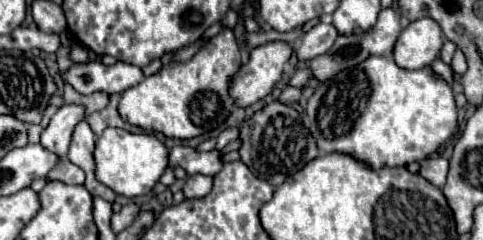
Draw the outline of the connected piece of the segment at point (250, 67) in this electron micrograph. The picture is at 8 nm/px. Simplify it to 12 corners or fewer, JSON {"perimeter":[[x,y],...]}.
{"perimeter":[[265,43],[249,51],[231,77],[237,107],[265,99],[281,79],[291,45]]}

